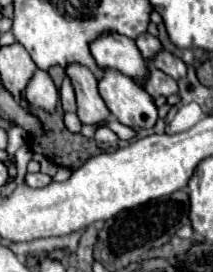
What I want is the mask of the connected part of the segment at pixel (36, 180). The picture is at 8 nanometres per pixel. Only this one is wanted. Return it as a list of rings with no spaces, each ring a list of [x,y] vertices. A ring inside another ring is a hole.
[[[27,173],[25,181],[29,187],[45,187],[51,183],[51,177],[45,173]]]

